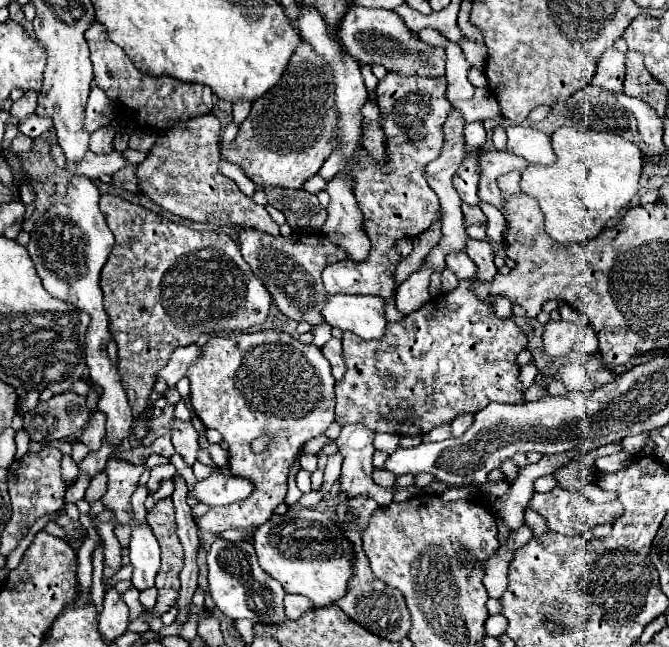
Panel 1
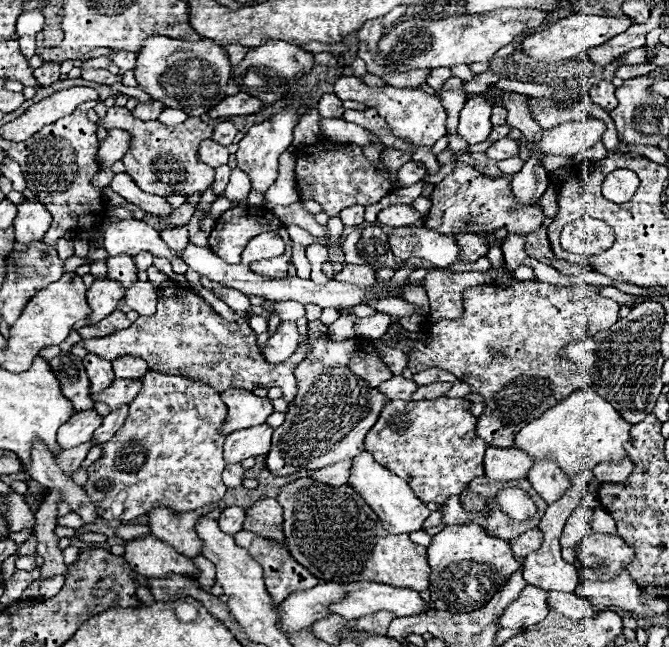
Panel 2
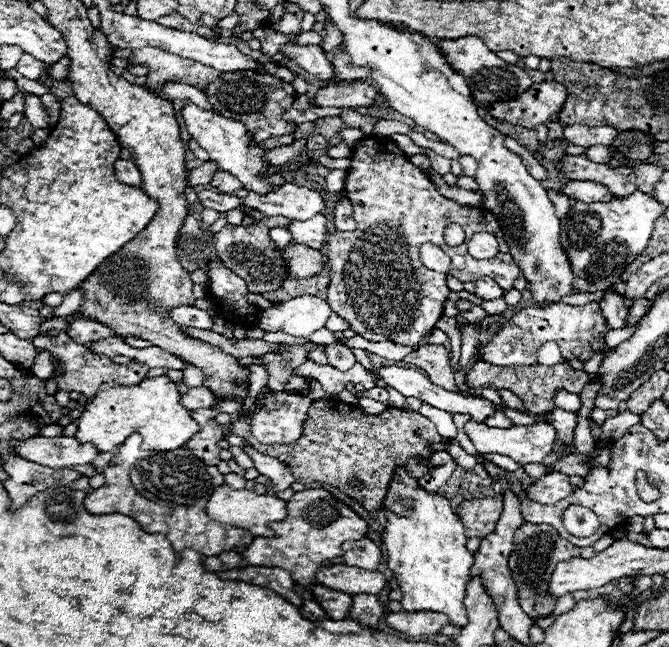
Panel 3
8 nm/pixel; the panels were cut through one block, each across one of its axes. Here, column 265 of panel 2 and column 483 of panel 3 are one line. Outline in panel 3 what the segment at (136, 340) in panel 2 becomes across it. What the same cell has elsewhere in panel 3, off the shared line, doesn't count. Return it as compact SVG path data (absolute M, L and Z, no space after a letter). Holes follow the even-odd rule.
M478 360L476 364L472 364L472 368L468 370L466 374L466 384L470 388L506 388L510 390L512 394L516 394L524 408L532 414L546 414L546 412L552 412L556 406L554 406L554 394L556 390L566 390L566 392L574 392L574 394L580 394L584 384L590 380L592 376L588 376L584 370L574 370L568 362L560 362L556 366L542 366L542 364L536 364L536 366L494 366L494 364L488 364L484 360Z

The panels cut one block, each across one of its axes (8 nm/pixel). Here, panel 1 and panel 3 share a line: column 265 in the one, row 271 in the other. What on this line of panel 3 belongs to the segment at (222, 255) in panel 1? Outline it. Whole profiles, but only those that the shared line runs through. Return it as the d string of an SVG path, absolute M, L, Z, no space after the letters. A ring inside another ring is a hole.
M290 242L286 248L280 248L284 266L288 268L288 278L290 280L302 280L310 278L322 272L326 264L326 256L320 250L312 250L306 244L296 244Z

